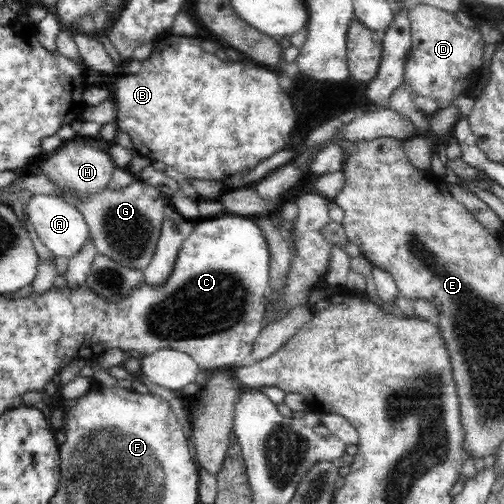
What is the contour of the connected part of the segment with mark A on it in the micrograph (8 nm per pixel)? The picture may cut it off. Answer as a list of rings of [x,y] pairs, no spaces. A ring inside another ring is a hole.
[[[32,195],[26,206],[26,213],[38,238],[55,258],[60,258],[60,256],[74,257],[83,248],[84,242],[87,241],[89,228],[84,215],[76,207],[72,207],[57,196]]]

